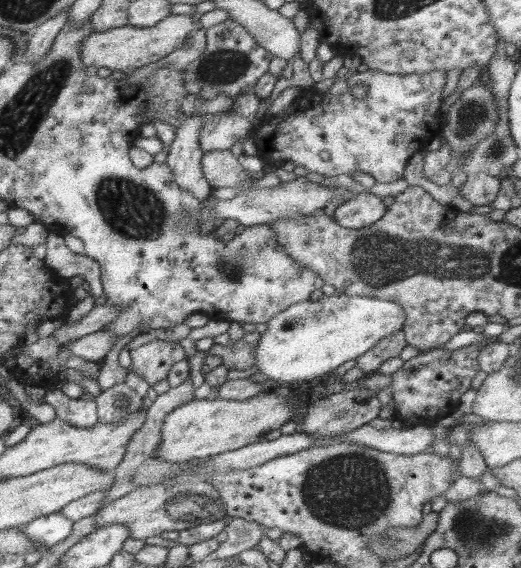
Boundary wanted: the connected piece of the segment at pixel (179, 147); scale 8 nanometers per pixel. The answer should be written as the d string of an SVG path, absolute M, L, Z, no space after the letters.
M189 114L183 124L177 128L166 163L178 187L191 192L203 202L208 199L213 188L205 179L201 169L201 158L204 154L199 143L199 131L203 127L201 119L202 115Z

